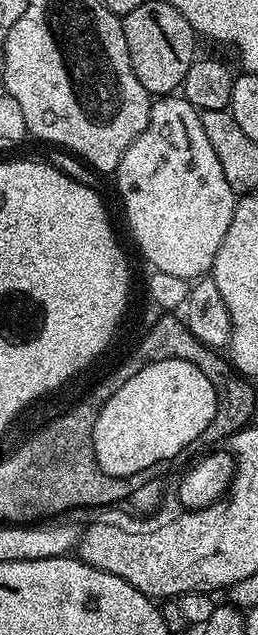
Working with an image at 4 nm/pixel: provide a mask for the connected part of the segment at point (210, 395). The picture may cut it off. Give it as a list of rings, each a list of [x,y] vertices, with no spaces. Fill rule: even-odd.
[[[169,358],[147,364],[137,370],[137,374],[133,374],[133,378],[101,406],[93,432],[97,462],[105,474],[124,478],[135,476],[141,470],[152,468],[154,464],[171,462],[174,456],[181,455],[194,440],[198,441],[202,437],[209,422],[213,422],[218,408],[219,399],[213,382],[209,382],[209,378],[205,378],[205,374],[201,374],[193,362]]]

